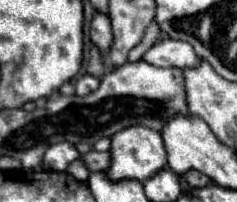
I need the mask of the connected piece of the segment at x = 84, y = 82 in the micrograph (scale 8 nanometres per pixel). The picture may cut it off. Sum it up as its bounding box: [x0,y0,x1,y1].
[76,75,100,95]

